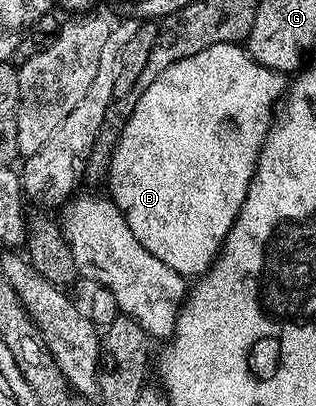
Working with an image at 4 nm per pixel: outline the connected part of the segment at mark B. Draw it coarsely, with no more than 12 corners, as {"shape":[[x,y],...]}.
{"shape":[[217,43],[133,100],[108,195],[201,277],[244,205],[283,72]]}

